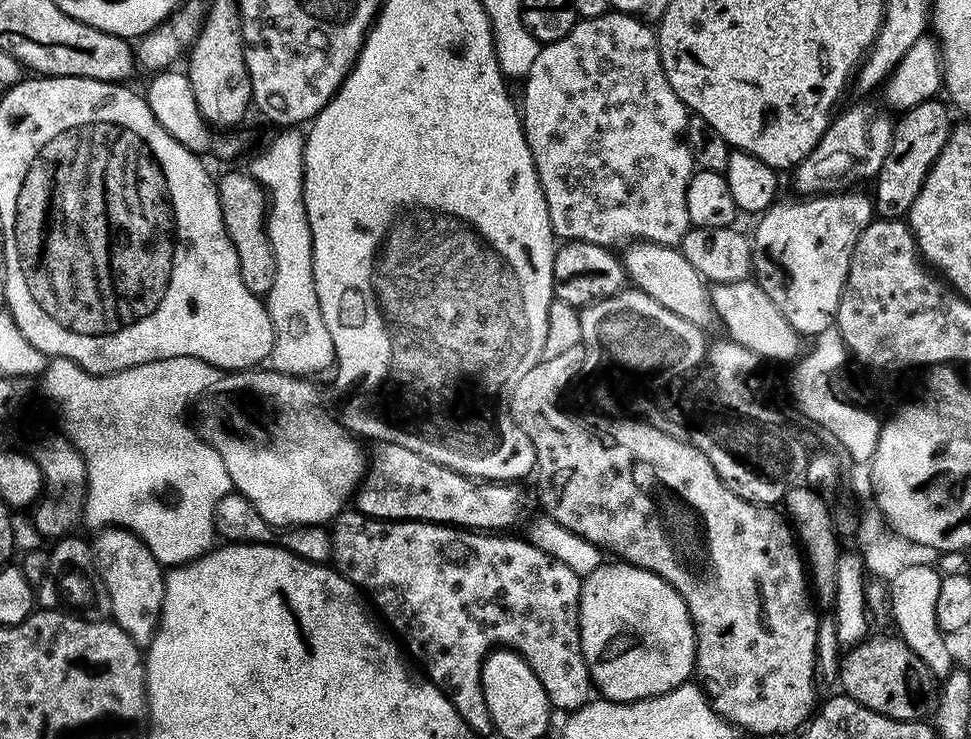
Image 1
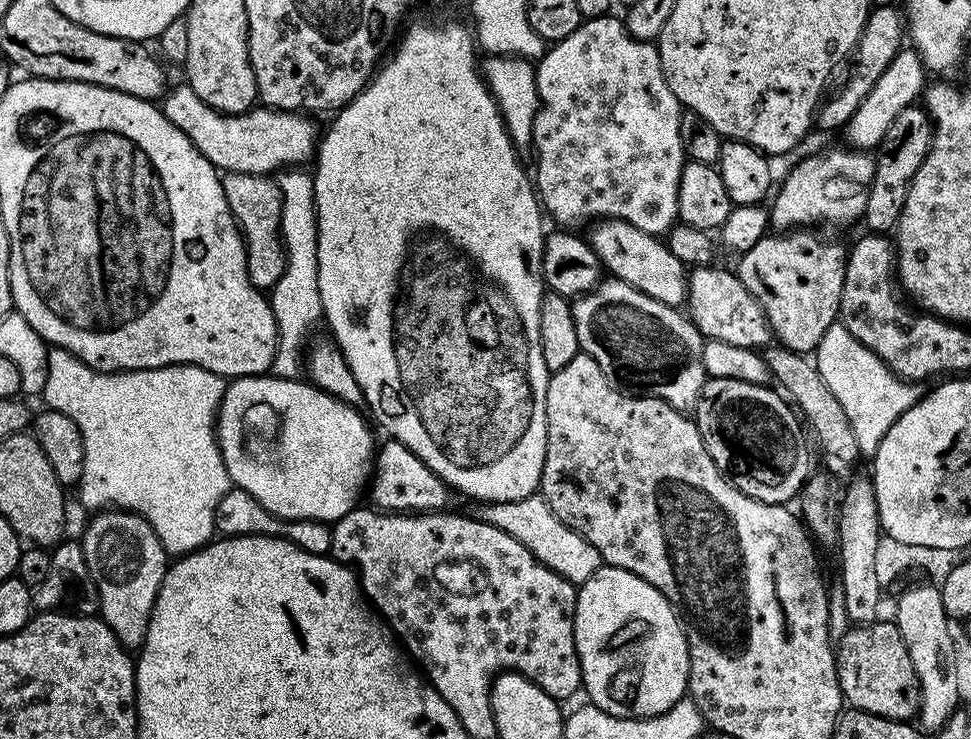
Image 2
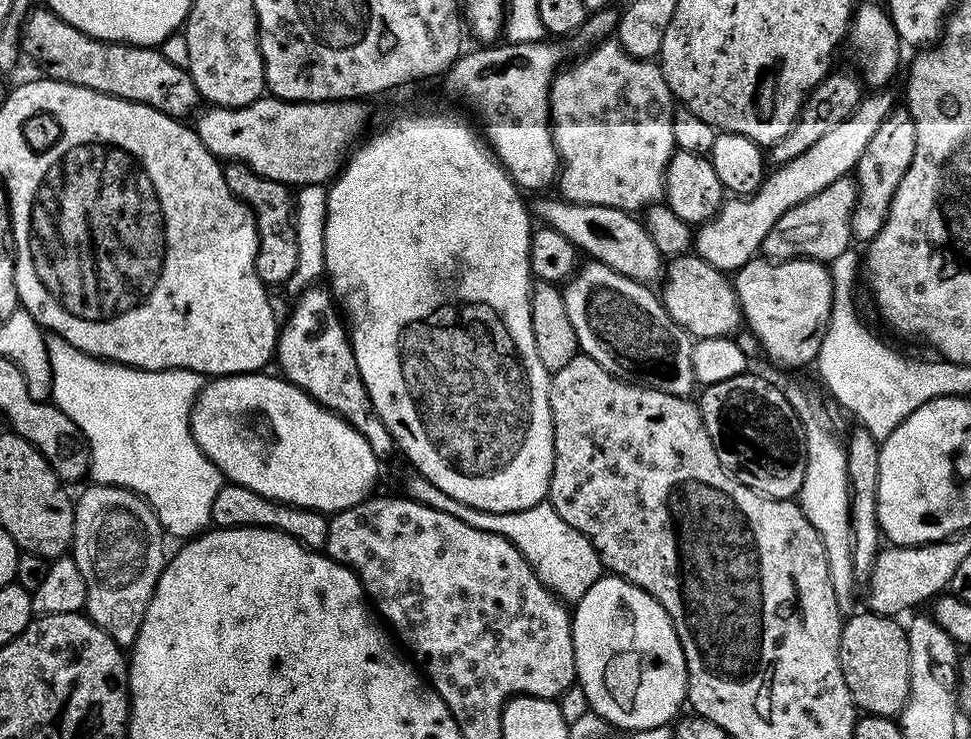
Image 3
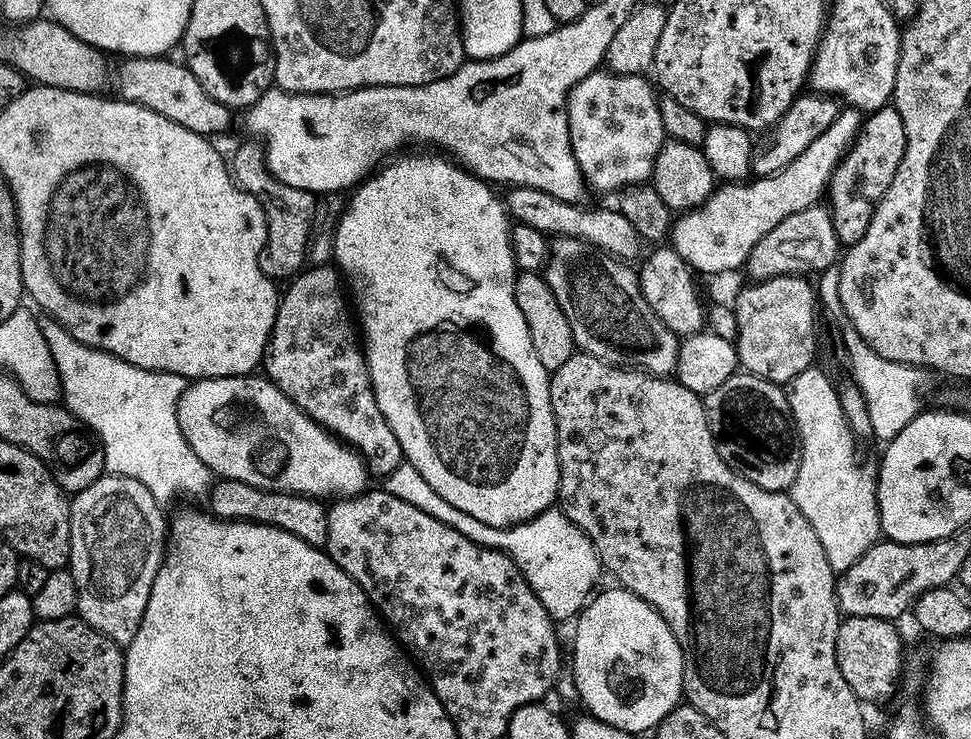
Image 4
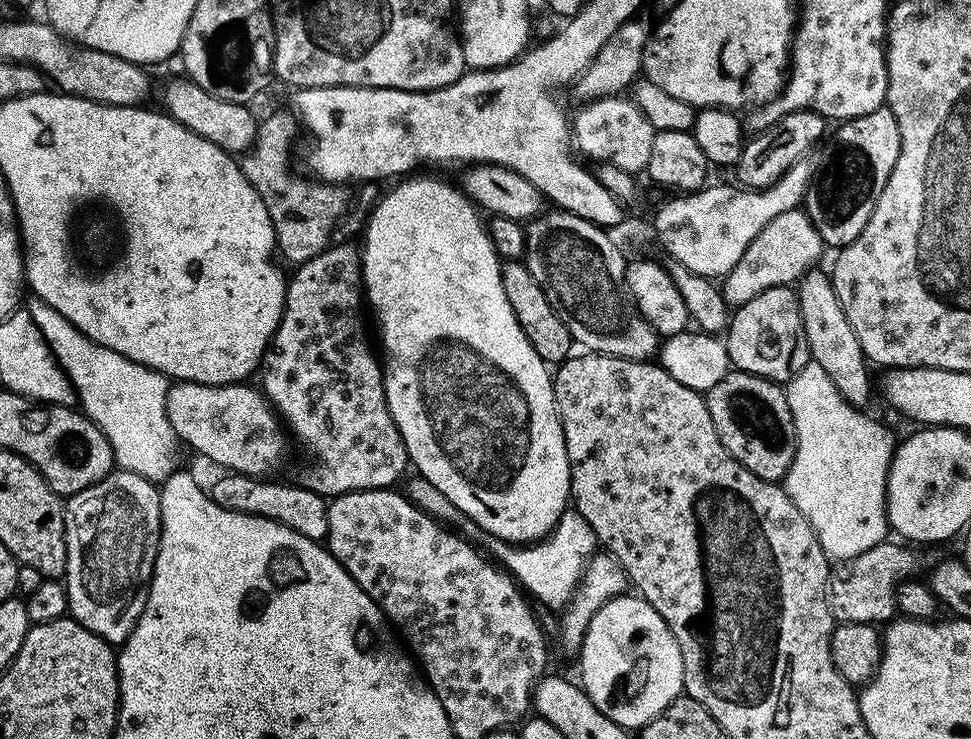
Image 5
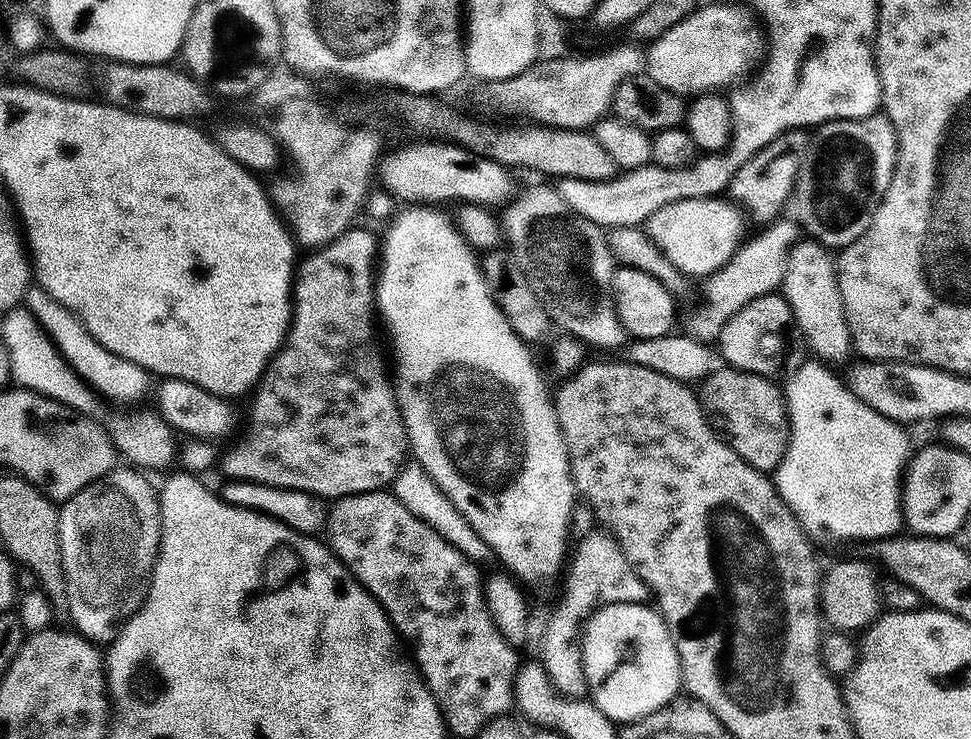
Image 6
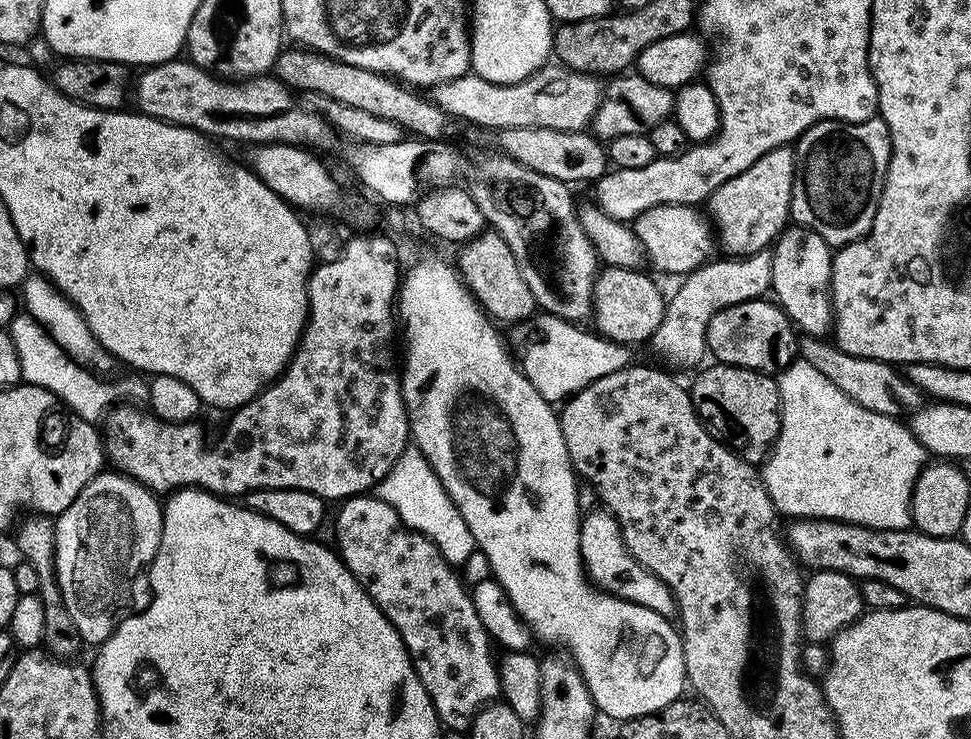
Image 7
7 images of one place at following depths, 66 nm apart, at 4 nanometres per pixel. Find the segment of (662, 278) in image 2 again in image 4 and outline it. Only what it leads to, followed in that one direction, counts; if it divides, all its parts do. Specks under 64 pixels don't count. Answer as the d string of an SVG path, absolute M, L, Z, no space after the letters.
M512 186L507 192L508 196L503 197L504 207L515 223L534 226L549 238L576 236L579 240L601 248L609 256L615 256L625 262L632 262L632 259L635 261L641 255L640 235L634 225L626 222L626 218L622 218L622 214L616 211L615 207L584 208L585 206L580 204L562 202L562 198L554 198L554 194L546 194L546 190L534 190L530 186Z

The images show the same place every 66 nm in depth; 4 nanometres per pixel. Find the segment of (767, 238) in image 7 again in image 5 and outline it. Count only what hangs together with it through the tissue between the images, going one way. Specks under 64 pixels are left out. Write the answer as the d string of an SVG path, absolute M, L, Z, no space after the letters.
M805 110L788 112L775 124L757 131L753 135L756 137L753 140L751 137L740 151L738 162L734 165L734 172L737 176L735 179L743 187L754 189L768 188L774 182L778 182L782 178L782 174L786 174L786 170L790 170L790 166L794 166L799 160L805 159L809 155L807 152L820 139L822 139L821 141L825 139L824 124L826 125L825 117L811 110Z

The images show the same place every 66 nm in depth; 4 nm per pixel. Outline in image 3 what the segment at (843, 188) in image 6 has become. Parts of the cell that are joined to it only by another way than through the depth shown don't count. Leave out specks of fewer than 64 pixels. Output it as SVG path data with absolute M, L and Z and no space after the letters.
M893 107L874 136L870 138L870 146L862 154L854 169L856 181L856 207L852 210L852 239L853 241L867 242L872 240L882 230L886 220L888 207L894 198L894 190L898 190L898 182L902 182L902 174L910 166L910 158L914 158L916 149L916 135L914 121L907 107Z

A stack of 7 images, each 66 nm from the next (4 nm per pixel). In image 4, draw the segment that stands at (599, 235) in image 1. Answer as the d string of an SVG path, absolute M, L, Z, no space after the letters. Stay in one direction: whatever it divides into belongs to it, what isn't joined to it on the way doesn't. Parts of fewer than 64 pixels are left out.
M611 70L590 73L578 81L568 95L568 133L572 153L589 189L597 188L600 192L615 193L629 184L645 183L651 177L654 158L666 139L658 92L653 81L644 74L619 76Z

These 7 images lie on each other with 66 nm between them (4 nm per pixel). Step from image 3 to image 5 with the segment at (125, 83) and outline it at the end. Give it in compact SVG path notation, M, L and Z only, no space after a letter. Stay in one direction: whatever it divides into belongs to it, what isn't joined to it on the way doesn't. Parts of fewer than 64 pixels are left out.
M187 78L172 80L165 86L162 108L172 119L178 121L182 126L186 126L194 134L206 138L206 142L214 142L214 146L218 146L223 152L243 154L256 141L258 116L251 112L253 109L249 105L214 98L210 94L206 94L206 90L202 90L202 86L198 86Z

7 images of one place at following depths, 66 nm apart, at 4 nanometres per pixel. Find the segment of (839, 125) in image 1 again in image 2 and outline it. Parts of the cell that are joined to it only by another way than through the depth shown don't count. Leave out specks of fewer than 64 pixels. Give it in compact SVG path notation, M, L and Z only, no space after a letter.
M843 146L844 148L836 148L833 152L824 152L821 156L812 156L809 160L804 160L801 162L800 165L797 166L796 169L793 170L792 173L789 174L788 177L784 180L784 185L779 188L778 191L775 193L774 199L771 201L770 204L770 224L773 229L776 230L796 230L799 229L801 226L816 226L812 224L820 224L825 220L828 224L848 224L851 220L859 221L861 217L863 217L864 211L866 210L866 198L870 194L870 186L872 185L872 179L874 178L874 174L876 173L876 160L873 159L867 151L864 150L853 150L851 147Z

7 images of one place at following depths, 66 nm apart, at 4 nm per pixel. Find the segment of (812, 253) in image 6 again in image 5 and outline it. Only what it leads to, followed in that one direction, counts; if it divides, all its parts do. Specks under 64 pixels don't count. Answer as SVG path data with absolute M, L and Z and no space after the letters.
M816 271L805 272L795 285L809 357L818 362L818 366L822 366L826 374L830 374L830 382L834 382L838 394L842 394L848 404L853 408L867 409L867 404L872 400L872 380L868 377L869 361L854 334L850 317L842 310L842 302L834 290L831 275L827 271Z

